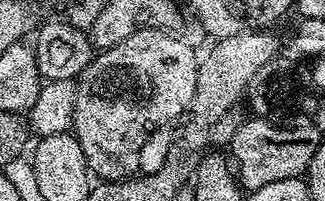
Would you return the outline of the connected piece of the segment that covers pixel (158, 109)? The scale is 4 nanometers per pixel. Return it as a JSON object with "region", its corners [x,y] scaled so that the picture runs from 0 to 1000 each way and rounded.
{"region":[[[431,154],[403,184],[391,184],[391,204],[378,204],[351,234],[326,234],[308,264],[289,269],[274,318],[262,328],[258,353],[237,378],[231,428],[231,542],[225,547],[225,652],[243,721],[252,726],[271,811],[271,841],[302,896],[311,900],[369,900],[375,891],[412,886],[437,846],[434,831],[434,746],[446,731],[446,706],[458,692],[468,652],[483,652],[492,632],[508,632],[520,607],[554,597],[560,577],[578,557],[588,527],[588,483],[600,483],[600,383],[606,378],[606,323],[612,274],[603,274],[575,219],[557,199],[542,169],[517,154]]]}

